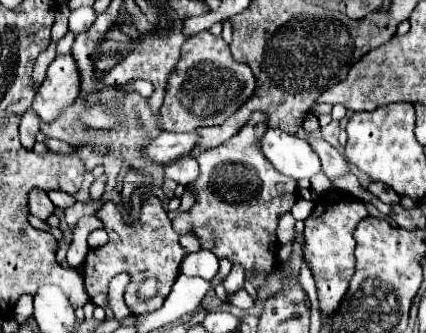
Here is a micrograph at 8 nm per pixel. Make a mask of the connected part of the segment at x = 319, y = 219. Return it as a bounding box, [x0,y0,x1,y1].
[304,189,368,315]

